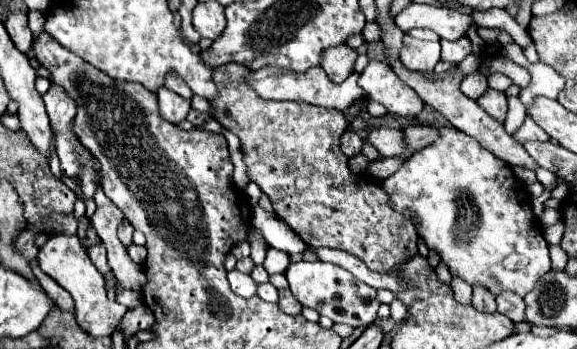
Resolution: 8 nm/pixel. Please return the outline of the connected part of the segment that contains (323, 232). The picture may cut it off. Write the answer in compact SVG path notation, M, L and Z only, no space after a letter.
M227 63L223 67L217 67L215 69L215 83L217 83L217 89L219 89L219 97L211 101L213 109L215 109L215 119L225 127L229 129L231 133L235 133L239 139L241 139L241 147L243 147L243 159L245 159L245 165L247 165L247 173L249 173L249 179L253 183L259 185L259 189L263 193L269 195L271 199L271 205L273 205L273 211L305 241L305 245L309 247L331 247L331 249L341 249L341 251L347 251L355 257L359 257L371 271L383 271L383 273L389 273L393 271L397 265L405 263L407 259L415 257L417 255L417 231L415 231L415 223L403 215L399 215L397 211L393 211L391 203L389 203L389 197L387 193L383 193L381 185L379 183L371 183L371 179L367 175L355 175L349 165L347 165L347 157L341 153L339 149L339 137L345 133L347 129L347 121L343 117L341 111L335 111L335 109L325 109L325 107L313 107L313 105L307 105L307 103L279 103L279 101L267 101L267 99L261 99L257 97L255 91L251 91L251 87L245 83L245 75L249 73L247 67L243 65L237 65L237 63Z

